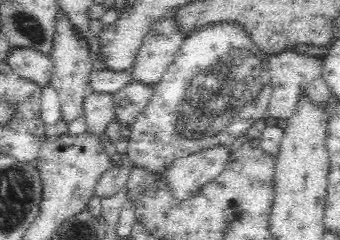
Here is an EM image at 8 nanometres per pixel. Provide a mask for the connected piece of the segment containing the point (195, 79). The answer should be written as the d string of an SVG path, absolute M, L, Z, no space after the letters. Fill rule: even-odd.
M235 23L210 24L185 38L174 63L161 80L152 86L154 92L151 100L130 126L127 164L132 168L143 169L159 180L177 159L215 147L228 148L239 136L245 135L257 120L267 117L272 99L267 62L268 56L264 56Z

